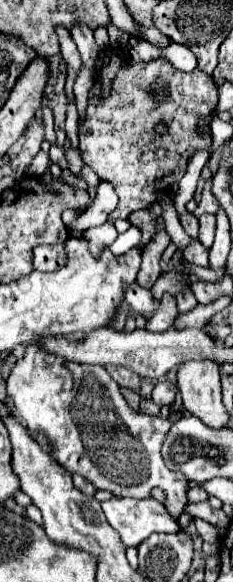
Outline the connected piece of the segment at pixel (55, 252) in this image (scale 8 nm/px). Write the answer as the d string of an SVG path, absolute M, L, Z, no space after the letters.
M38 245L32 251L32 263L38 267L38 257L50 257L50 259L66 259L66 249L64 245Z

